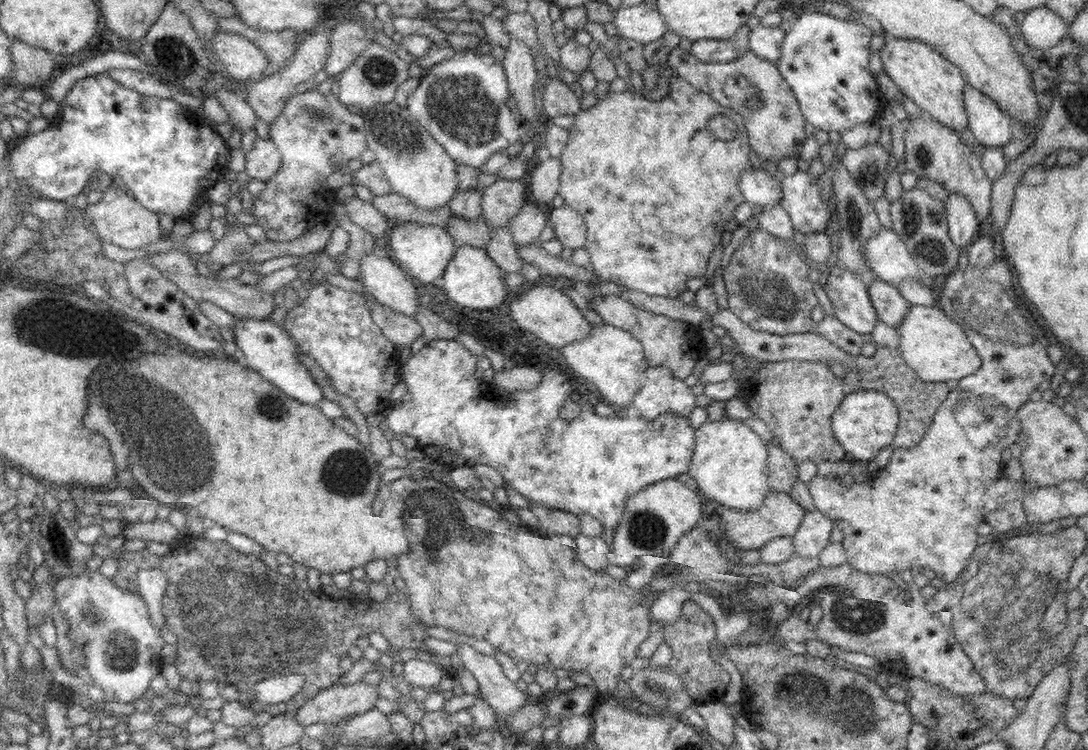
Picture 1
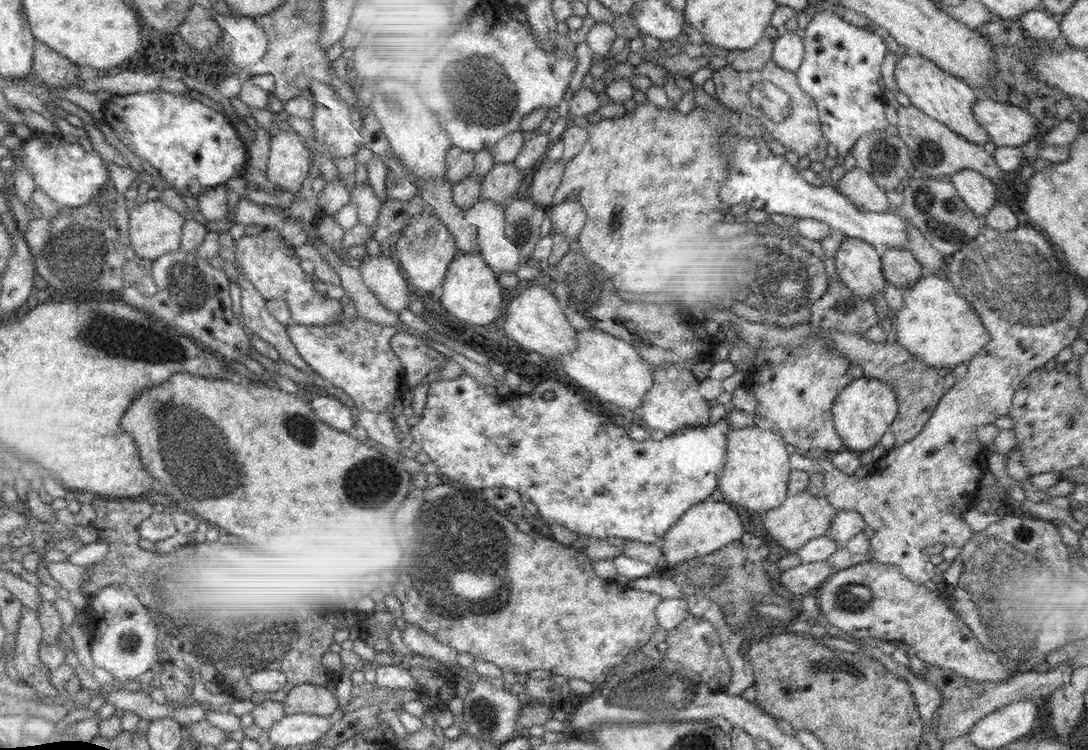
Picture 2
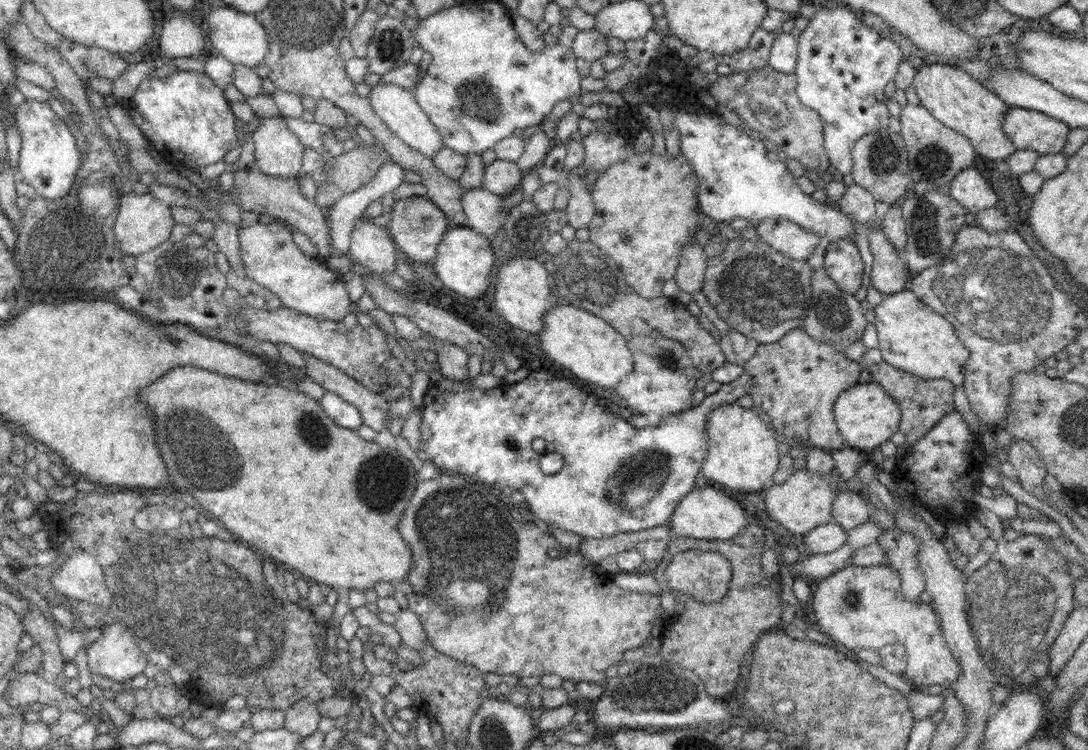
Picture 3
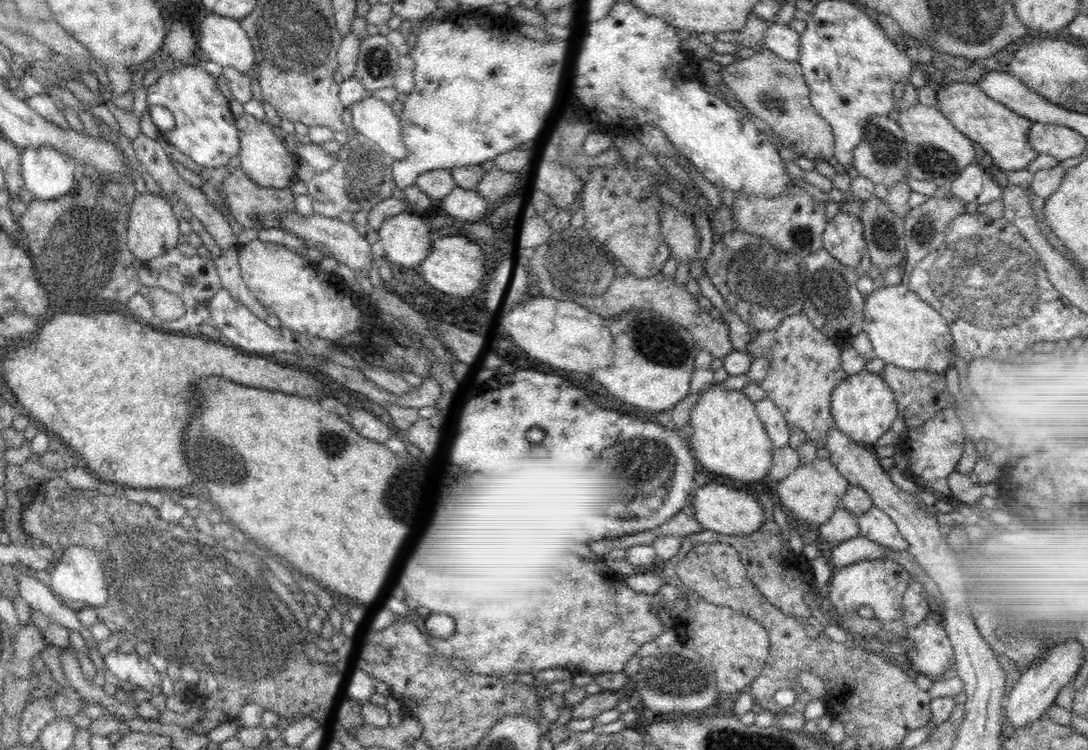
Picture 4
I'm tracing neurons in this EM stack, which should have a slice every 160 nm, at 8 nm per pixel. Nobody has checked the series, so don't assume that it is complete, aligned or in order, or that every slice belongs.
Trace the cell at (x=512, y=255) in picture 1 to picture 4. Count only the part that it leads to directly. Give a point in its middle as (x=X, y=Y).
(x=464, y=206)

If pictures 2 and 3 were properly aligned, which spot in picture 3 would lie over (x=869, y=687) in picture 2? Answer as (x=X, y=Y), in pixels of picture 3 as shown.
(x=860, y=698)

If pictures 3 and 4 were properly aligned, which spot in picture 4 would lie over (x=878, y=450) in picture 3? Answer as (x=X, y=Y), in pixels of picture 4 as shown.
(x=876, y=450)

